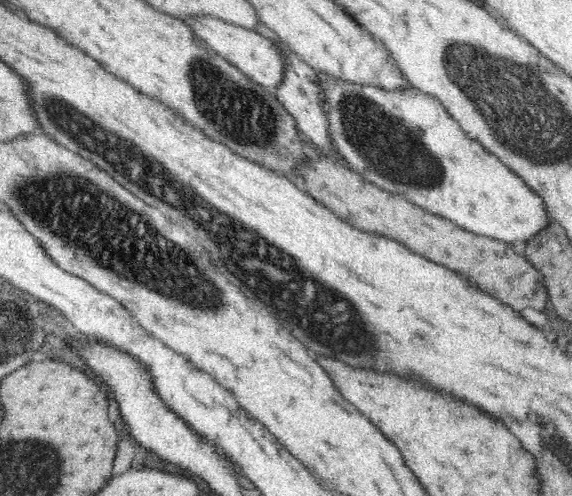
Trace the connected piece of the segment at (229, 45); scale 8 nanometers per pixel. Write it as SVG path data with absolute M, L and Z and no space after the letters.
M208 15L184 17L182 19L203 44L207 44L218 56L238 68L240 73L246 75L256 84L274 92L281 83L286 65L283 56L281 56L281 50L277 48L277 44L273 40L258 34L256 31Z

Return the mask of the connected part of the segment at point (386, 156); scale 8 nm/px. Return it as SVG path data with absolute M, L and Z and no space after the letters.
M317 73L317 85L323 92L323 101L321 102L322 110L327 116L327 123L329 124L329 137L331 144L335 146L335 156L342 156L353 172L363 176L368 181L374 183L376 186L388 190L390 192L398 193L412 204L418 205L427 211L433 212L435 215L441 216L459 226L461 229L474 232L477 235L488 236L496 240L504 241L505 243L513 243L516 241L529 241L531 236L534 236L538 231L550 225L550 218L545 212L545 206L541 196L538 196L515 172L512 172L496 155L489 153L480 143L468 138L460 123L454 120L454 117L448 113L446 107L442 105L438 98L421 91L416 87L406 87L405 89L382 89L374 85L352 83L350 81L342 81L336 77L327 76L326 74Z

